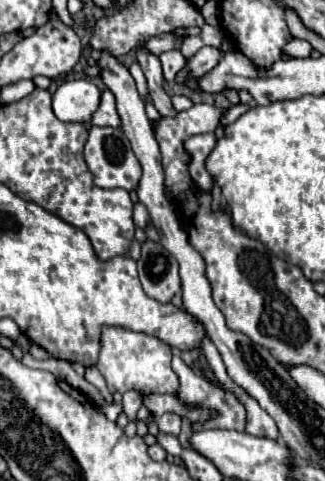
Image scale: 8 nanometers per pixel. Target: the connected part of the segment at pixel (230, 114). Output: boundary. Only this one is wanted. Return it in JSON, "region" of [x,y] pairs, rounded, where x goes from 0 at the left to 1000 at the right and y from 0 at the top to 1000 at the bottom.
{"region":[[[729,216],[729,220],[705,220],[698,229],[692,229],[692,237],[686,237],[686,249],[674,249],[674,262],[698,262],[698,258],[711,258],[711,254],[723,254],[748,233],[760,233],[766,229],[766,220],[754,220],[754,216]]]}

